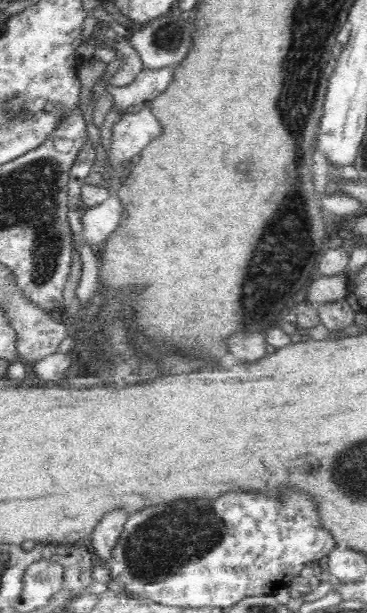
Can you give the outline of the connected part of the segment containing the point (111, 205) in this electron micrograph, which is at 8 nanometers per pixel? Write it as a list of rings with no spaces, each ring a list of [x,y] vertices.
[[[117,193],[111,194],[99,206],[88,208],[82,217],[84,242],[99,251],[118,228],[122,212]]]

